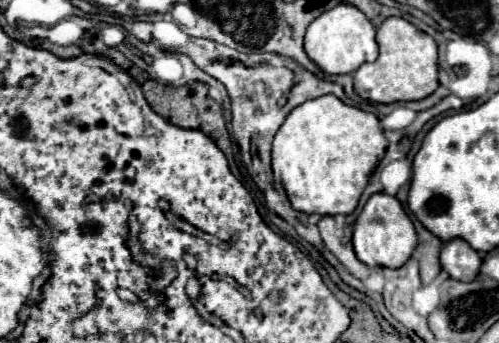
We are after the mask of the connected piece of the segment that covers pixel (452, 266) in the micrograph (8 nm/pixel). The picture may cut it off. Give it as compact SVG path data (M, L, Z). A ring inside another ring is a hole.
M453 238L441 250L441 266L451 278L471 282L479 274L481 256L465 240Z

